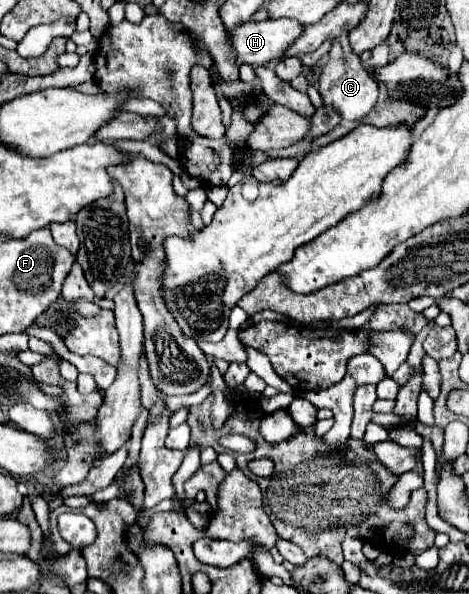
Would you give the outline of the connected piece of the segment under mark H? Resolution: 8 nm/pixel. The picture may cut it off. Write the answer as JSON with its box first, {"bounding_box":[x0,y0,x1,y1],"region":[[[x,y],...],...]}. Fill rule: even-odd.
{"bounding_box":[228,18,302,66],"region":[[[280,18],[280,20],[264,20],[264,22],[244,22],[228,32],[228,44],[236,54],[236,66],[252,64],[262,66],[268,60],[276,60],[284,54],[284,50],[300,36],[302,26],[296,20]]]}

